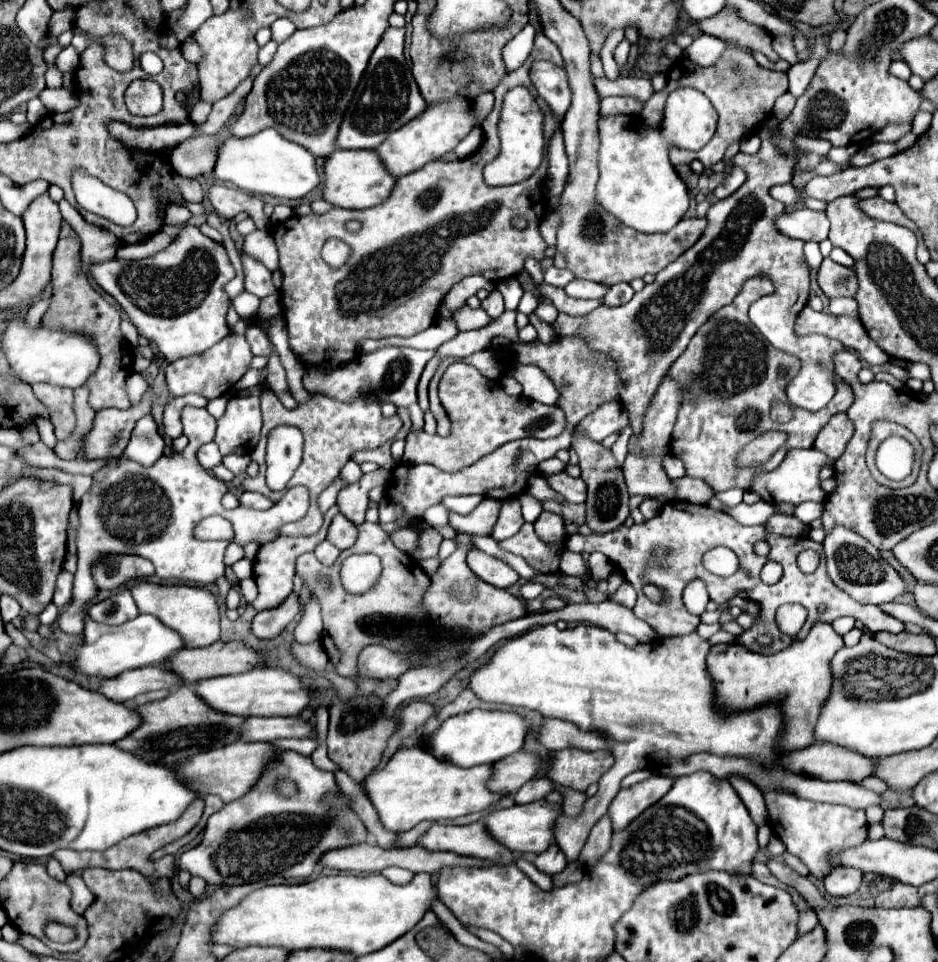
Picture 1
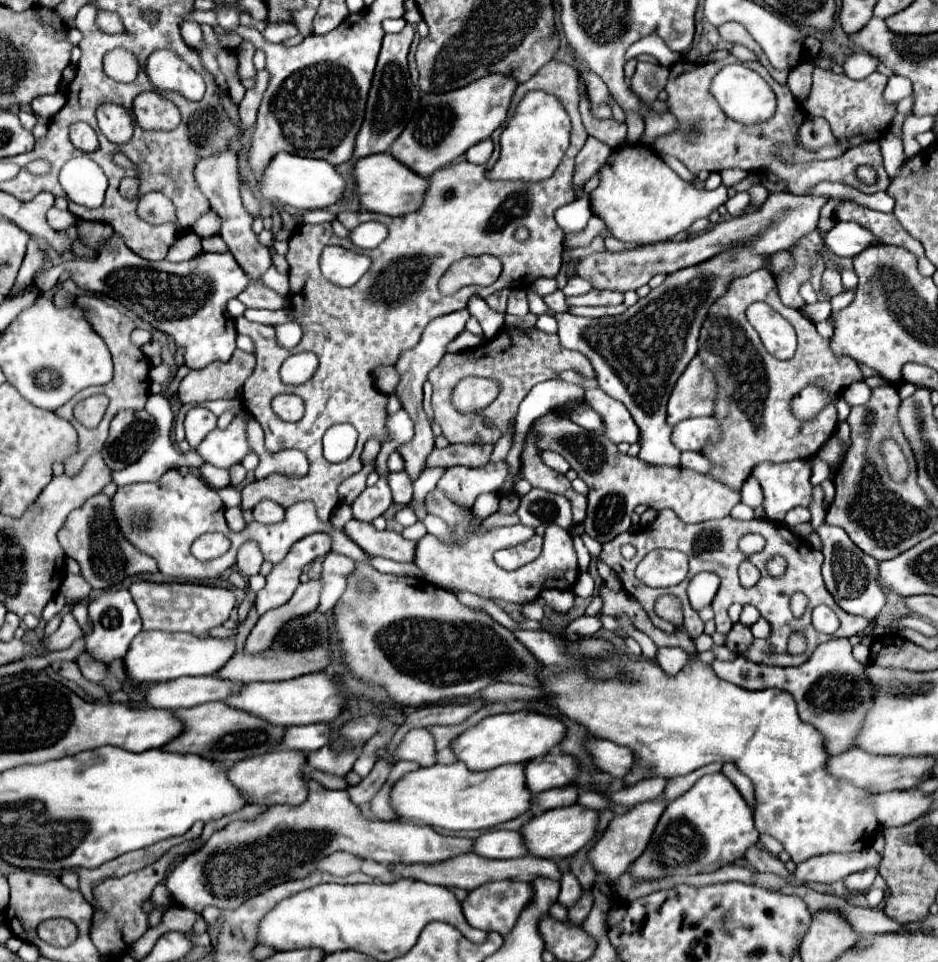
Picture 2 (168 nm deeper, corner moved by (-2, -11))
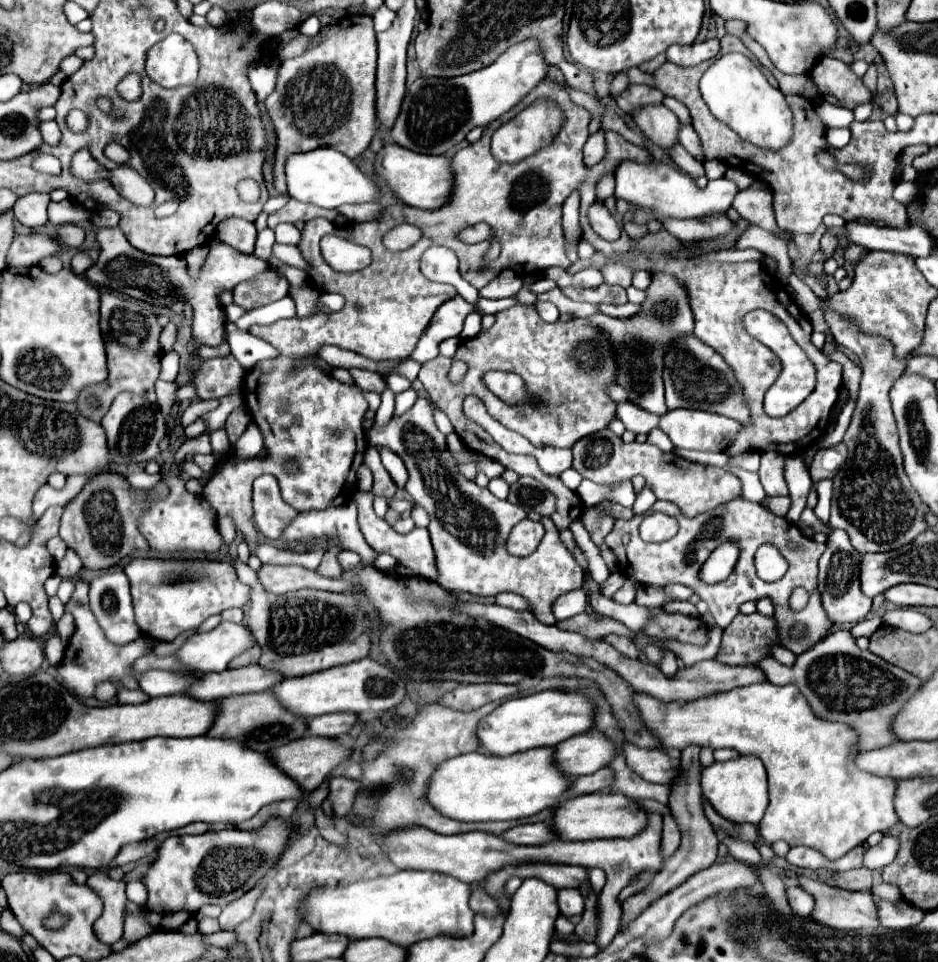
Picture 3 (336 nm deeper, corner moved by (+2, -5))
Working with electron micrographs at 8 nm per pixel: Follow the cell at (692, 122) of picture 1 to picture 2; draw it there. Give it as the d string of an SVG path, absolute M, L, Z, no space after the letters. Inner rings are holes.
M634 145L630 151L616 151L600 167L600 185L590 193L592 213L604 219L612 235L620 241L658 243L686 231L696 219L708 217L726 203L728 189L721 184L714 190L697 189L680 179L652 147Z

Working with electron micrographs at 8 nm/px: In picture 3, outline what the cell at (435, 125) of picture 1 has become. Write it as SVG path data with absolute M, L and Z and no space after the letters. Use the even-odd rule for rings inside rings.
M530 39L512 45L498 61L476 73L450 79L420 77L410 85L390 137L396 145L404 145L416 153L446 155L466 139L468 131L500 119L546 75L548 65L540 57L538 43Z

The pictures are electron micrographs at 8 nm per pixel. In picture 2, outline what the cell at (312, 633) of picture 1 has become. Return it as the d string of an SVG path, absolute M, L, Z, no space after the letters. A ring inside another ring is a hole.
M332 553L326 555L324 571L322 571L324 591L320 595L320 605L318 605L320 611L328 611L336 605L336 601L346 591L346 579L354 571L354 567L356 567L356 561L344 555L332 555Z

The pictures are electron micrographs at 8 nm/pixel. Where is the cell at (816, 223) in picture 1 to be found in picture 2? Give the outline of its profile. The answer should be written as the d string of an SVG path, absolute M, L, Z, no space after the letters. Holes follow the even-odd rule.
M838 221L824 237L824 245L840 257L854 257L870 245L878 245L880 241L858 223Z

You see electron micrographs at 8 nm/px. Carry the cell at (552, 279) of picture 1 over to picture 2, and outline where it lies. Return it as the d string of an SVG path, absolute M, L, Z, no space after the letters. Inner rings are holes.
M570 277L566 287L562 289L566 297L570 295L582 295L582 293L588 293L592 289L592 283L588 283L588 279L580 279L580 277Z

